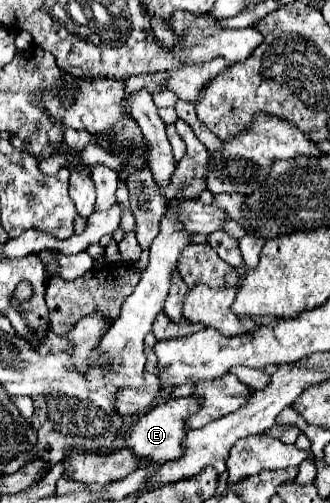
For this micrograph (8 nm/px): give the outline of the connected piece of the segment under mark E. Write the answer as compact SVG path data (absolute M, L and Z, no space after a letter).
M185 396L185 398L171 398L159 406L155 406L151 412L147 412L145 416L139 416L133 426L131 426L131 434L127 440L127 446L137 454L137 456L145 456L149 460L173 460L173 458L181 458L181 450L183 448L183 440L185 434L189 430L189 426L185 424L185 420L193 414L197 414L199 408L199 400L195 396Z

